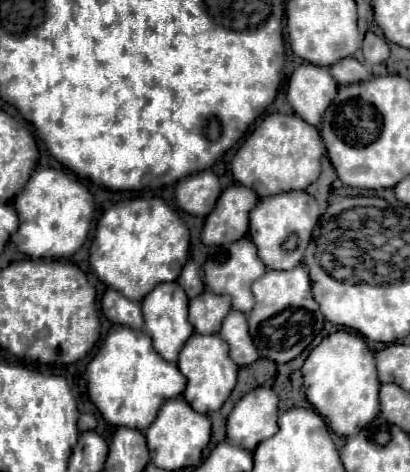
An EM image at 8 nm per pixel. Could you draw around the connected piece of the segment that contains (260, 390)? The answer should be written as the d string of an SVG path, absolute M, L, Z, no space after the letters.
M255 387L247 395L243 395L227 417L227 441L231 445L253 451L263 439L269 439L273 433L277 433L277 403L277 393L269 387Z

